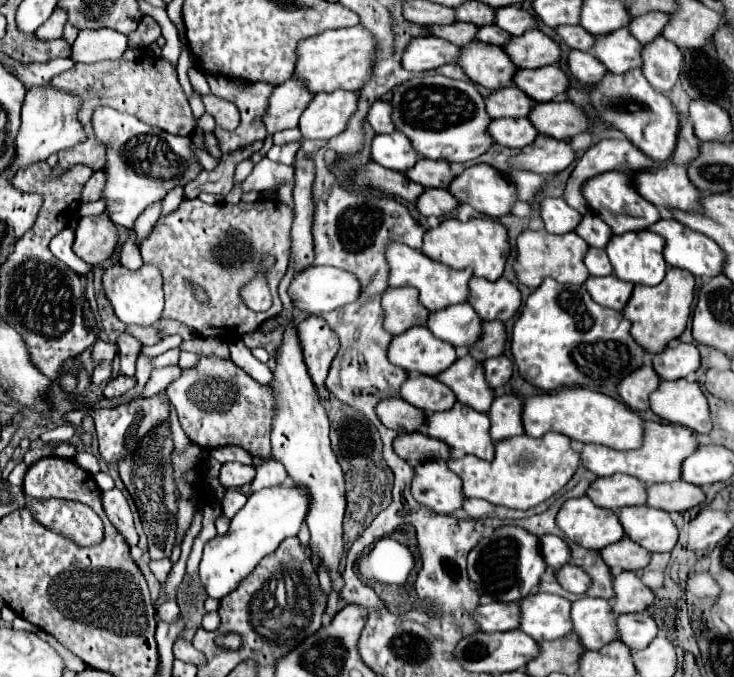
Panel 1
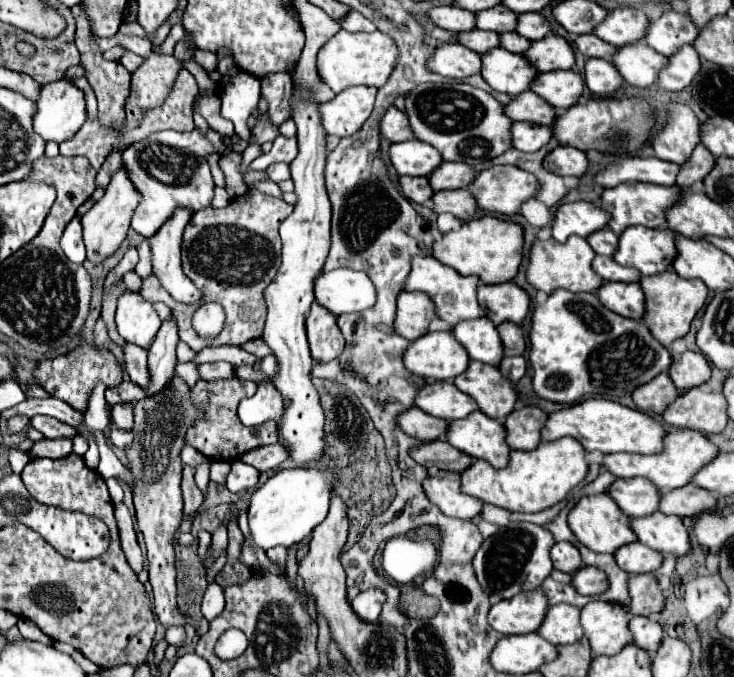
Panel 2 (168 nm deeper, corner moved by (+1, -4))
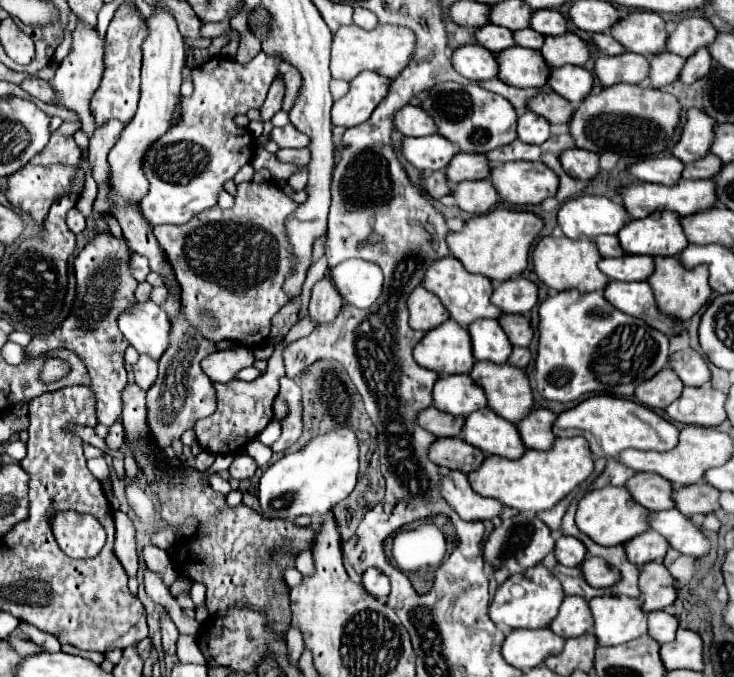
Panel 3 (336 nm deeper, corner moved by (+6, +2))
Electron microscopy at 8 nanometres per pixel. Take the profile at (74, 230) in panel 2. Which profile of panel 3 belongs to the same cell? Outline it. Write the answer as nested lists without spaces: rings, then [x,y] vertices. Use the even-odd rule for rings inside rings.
[[[73,206],[69,210],[69,214],[67,214],[67,226],[69,226],[69,230],[73,234],[79,234],[79,232],[85,230],[85,216],[83,216],[83,212],[77,206]]]

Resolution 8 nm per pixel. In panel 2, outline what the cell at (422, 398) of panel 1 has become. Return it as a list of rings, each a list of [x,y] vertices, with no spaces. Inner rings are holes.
[[[428,382],[424,384],[424,388],[418,390],[414,404],[436,418],[442,420],[458,420],[462,416],[468,416],[470,412],[474,412],[478,406],[476,402],[460,392],[452,382]]]

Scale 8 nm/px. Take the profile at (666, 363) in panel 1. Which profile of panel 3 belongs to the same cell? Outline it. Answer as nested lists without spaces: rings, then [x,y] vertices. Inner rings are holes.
[[[693,348],[671,354],[669,364],[685,382],[685,386],[703,386],[705,382],[711,380],[711,372],[705,360]]]

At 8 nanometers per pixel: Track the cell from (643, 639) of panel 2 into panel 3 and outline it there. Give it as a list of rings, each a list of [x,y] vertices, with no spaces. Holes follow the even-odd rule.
[[[657,610],[657,612],[649,612],[649,636],[655,638],[657,642],[665,644],[665,642],[673,642],[673,636],[679,628],[679,620],[665,610]]]

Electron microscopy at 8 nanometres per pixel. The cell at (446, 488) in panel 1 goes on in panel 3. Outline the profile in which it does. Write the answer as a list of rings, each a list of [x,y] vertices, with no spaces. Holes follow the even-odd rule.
[[[445,472],[441,480],[441,494],[463,520],[493,520],[501,516],[501,510],[505,508],[505,504],[495,498],[479,496],[469,486],[463,472]]]

